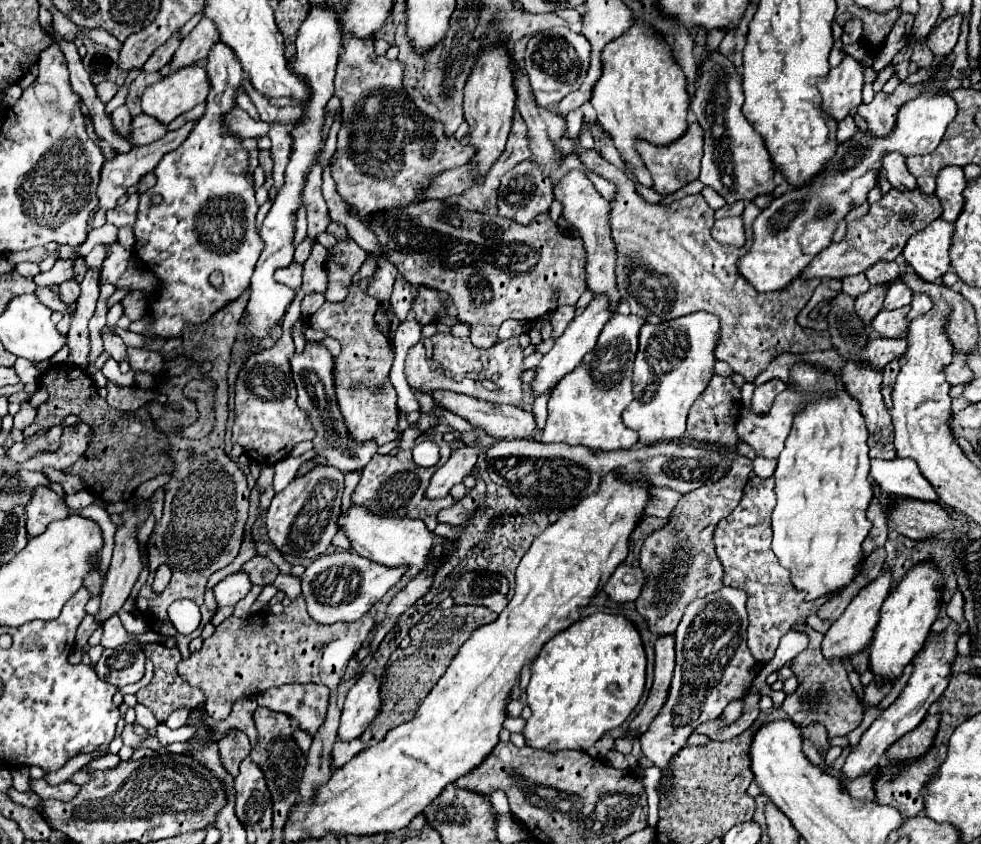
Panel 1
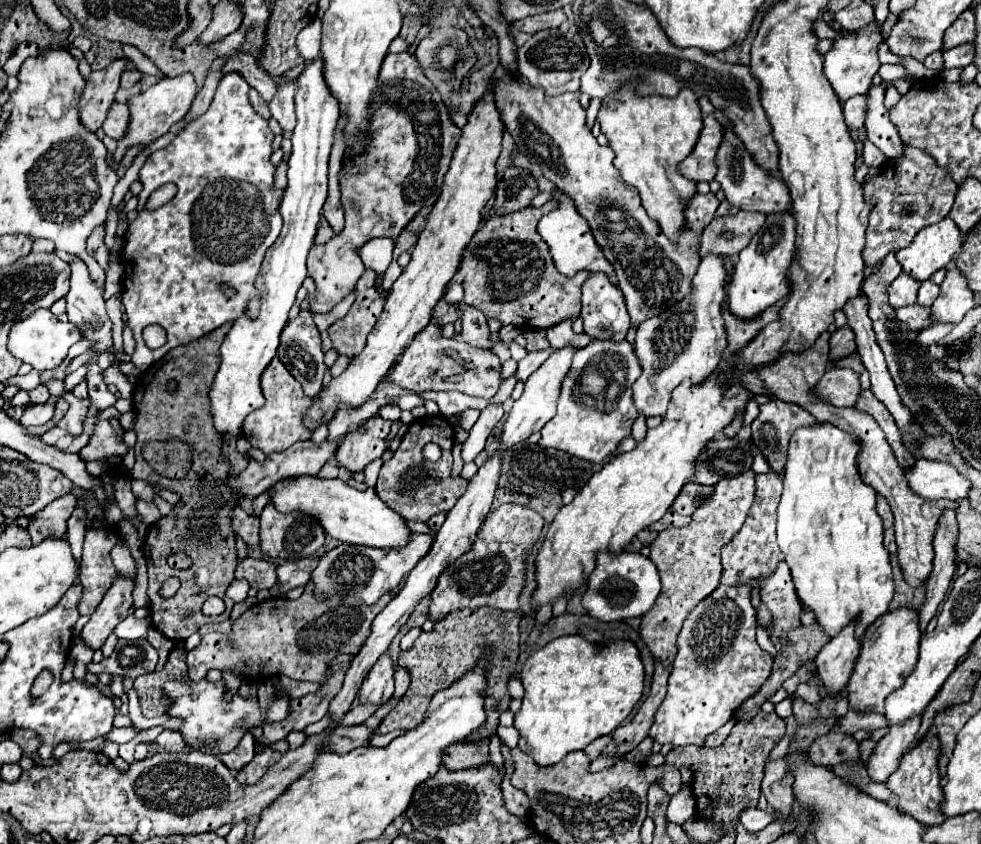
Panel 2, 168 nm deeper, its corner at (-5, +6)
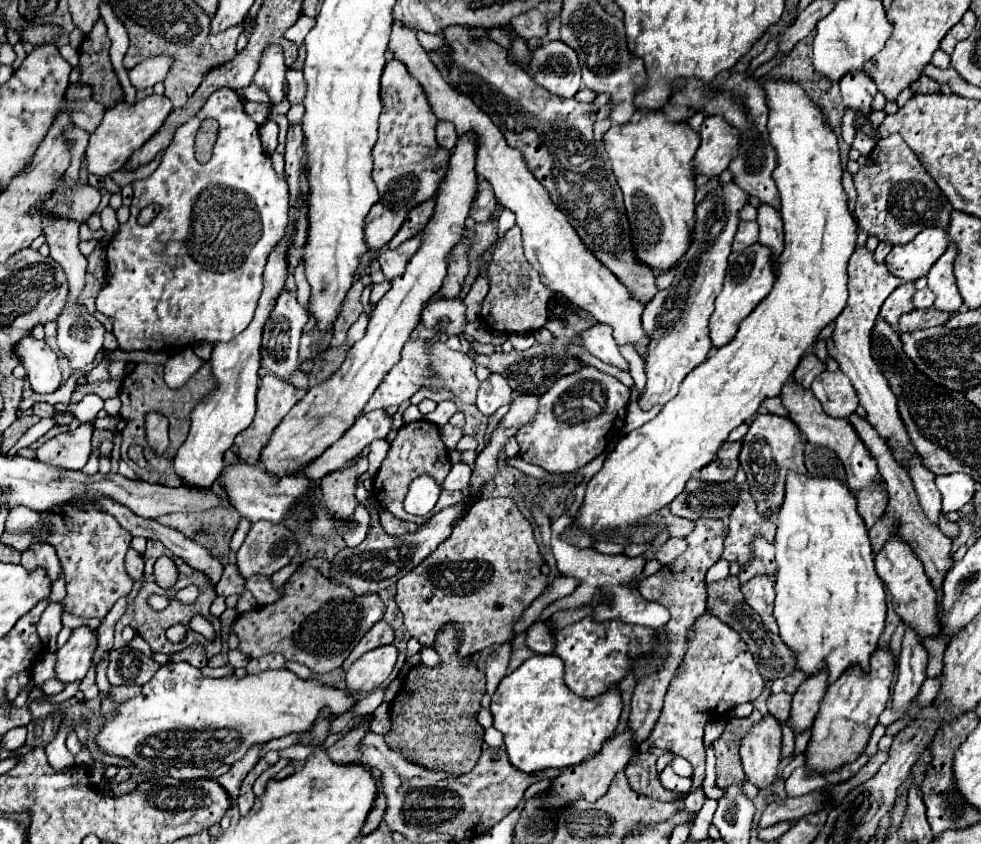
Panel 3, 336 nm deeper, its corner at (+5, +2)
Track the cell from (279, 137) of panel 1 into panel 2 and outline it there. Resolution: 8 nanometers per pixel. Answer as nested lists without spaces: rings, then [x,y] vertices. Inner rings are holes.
[[[279,82],[277,92],[269,102],[269,110],[273,118],[281,124],[283,132],[291,132],[295,128],[295,92],[297,92],[297,82]]]

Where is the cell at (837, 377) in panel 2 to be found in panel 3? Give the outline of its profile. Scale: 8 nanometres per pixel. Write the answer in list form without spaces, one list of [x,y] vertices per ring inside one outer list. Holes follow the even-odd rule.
[[[825,370],[819,374],[813,384],[813,394],[823,404],[823,410],[833,418],[849,418],[857,410],[857,394],[849,378],[843,372]]]

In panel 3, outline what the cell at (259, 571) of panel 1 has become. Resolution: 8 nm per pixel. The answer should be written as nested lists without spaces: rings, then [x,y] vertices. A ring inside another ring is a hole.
[[[227,564],[227,566],[225,566],[223,576],[221,576],[221,580],[217,582],[215,590],[217,590],[217,594],[221,594],[221,596],[231,596],[231,594],[243,594],[243,592],[247,592],[247,588],[245,588],[245,578],[239,574],[239,570],[237,570],[235,564]]]

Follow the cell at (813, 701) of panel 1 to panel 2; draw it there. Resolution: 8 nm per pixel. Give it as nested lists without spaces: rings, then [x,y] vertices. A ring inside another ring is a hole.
[[[785,560],[779,562],[775,572],[759,584],[759,594],[763,604],[767,604],[775,616],[771,638],[779,638],[779,634],[785,634],[787,630],[799,626],[801,604],[795,600],[797,594]]]

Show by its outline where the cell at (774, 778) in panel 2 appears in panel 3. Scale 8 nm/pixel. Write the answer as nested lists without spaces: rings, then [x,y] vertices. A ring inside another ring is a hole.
[[[773,716],[763,718],[741,740],[741,760],[751,784],[759,790],[773,786],[781,764],[781,728]]]

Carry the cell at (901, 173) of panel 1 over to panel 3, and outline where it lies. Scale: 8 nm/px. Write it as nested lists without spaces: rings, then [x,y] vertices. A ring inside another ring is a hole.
[[[851,72],[841,78],[839,86],[841,86],[841,96],[845,106],[855,110],[855,130],[877,142],[879,132],[869,122],[871,102],[877,94],[875,82],[863,72]]]

